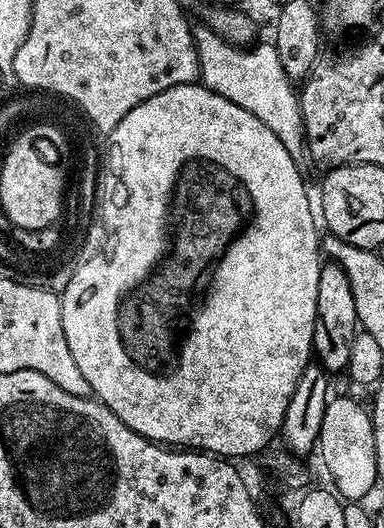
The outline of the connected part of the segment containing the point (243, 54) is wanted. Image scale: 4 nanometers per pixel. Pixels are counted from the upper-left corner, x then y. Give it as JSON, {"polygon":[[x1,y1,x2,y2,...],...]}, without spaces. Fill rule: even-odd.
{"polygon":[[203,24,194,28,194,43,197,46,199,79,203,87,212,93,220,94,222,98,227,98,236,106,240,106,242,110,247,110,254,118,259,118,260,122,272,130,280,142,283,142,285,150,291,155,292,160,299,167,303,167,307,163,308,153,303,130,301,99,295,90,293,81,290,81,287,74,284,73,279,52,274,48,273,43,261,44,260,42,249,48,230,44]]}

